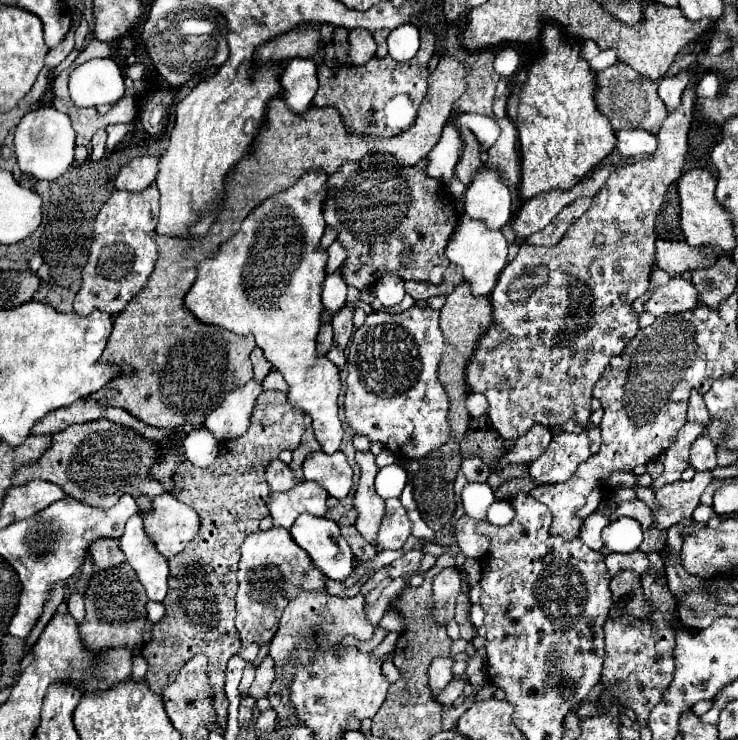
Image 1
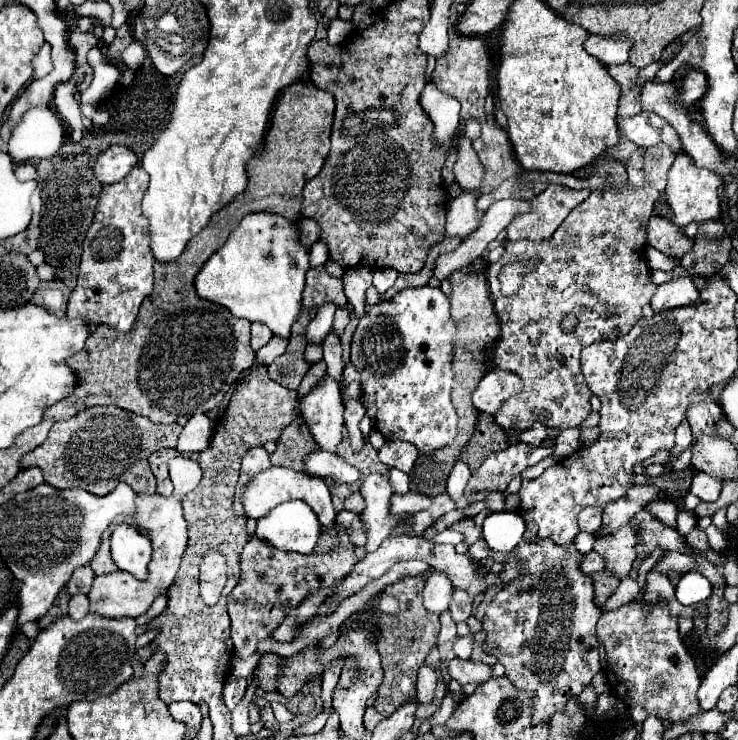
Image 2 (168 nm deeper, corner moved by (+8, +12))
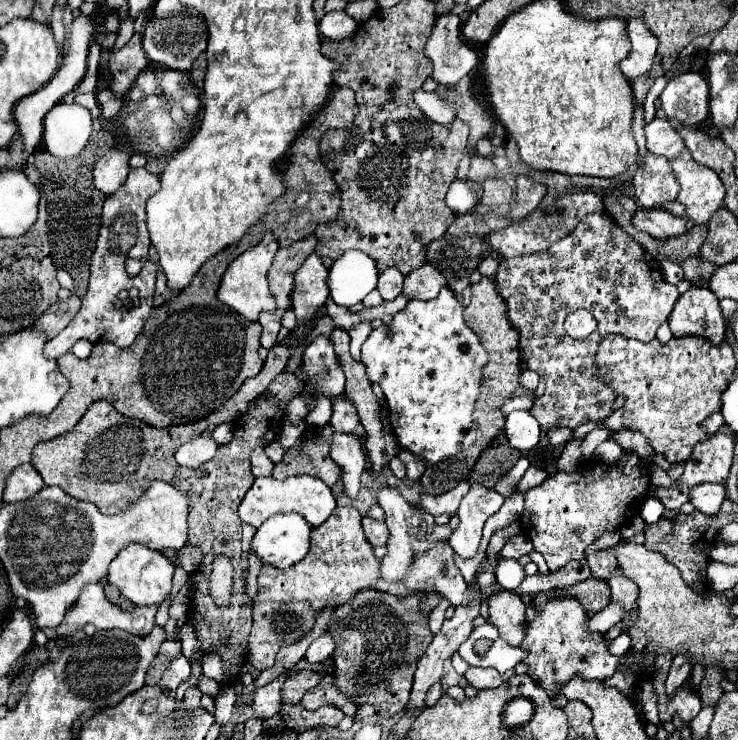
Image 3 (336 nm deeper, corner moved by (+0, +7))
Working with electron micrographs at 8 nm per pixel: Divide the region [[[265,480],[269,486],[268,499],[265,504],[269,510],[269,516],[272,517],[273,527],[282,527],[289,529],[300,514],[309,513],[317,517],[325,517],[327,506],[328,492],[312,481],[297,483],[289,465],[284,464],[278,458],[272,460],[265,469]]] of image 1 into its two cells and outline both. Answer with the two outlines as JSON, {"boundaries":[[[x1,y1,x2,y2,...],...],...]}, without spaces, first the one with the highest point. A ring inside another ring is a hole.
{"boundaries":[[[278,458,272,460,265,469,265,480,270,493,287,492,289,488,296,486,292,470]],[[312,481,297,483,287,492,271,493,265,504,272,517,273,527,289,529,300,514,325,517,328,492]]]}

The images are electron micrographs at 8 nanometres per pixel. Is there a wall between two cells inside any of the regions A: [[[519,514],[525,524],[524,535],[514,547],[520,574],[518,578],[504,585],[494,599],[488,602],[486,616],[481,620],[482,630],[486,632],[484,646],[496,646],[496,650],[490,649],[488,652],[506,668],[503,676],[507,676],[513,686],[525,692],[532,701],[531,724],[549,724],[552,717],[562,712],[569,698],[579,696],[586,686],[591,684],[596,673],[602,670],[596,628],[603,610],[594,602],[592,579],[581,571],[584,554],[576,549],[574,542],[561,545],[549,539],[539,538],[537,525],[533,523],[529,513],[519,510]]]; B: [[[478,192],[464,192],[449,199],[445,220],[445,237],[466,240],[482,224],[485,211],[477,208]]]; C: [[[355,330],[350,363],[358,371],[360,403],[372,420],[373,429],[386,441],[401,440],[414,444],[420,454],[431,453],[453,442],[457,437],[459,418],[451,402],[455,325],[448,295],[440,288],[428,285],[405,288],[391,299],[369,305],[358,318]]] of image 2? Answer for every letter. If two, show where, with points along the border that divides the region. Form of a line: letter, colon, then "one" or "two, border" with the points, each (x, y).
A: one
B: one
C: one

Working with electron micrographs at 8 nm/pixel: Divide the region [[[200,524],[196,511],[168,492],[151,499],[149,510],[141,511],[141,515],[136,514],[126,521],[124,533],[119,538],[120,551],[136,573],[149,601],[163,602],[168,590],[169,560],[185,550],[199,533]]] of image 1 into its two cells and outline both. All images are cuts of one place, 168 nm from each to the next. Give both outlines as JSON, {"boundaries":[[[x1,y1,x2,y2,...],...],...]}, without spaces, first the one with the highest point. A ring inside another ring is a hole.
{"boundaries":[[[168,492,151,499,149,510,141,511,141,520,148,539,167,561,185,550,199,533,201,524,193,508]],[[136,514,126,521,119,547,149,601,163,602,168,590,169,561,157,553,156,546,148,539,141,515]]]}

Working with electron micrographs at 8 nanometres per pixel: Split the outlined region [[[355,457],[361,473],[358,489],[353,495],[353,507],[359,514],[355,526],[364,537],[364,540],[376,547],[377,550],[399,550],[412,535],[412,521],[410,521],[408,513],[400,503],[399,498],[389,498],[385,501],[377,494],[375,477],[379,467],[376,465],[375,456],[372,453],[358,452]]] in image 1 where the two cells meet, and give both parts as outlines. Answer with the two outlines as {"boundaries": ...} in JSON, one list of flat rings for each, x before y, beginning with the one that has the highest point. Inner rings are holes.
{"boundaries":[[[358,452,355,457,361,473,358,489,353,495,353,507,359,514,355,526,364,540,379,550,377,534,386,514,385,500,375,490,375,477,379,467,372,453]],[[399,498,385,501,386,514,377,534,378,547,386,550,399,550,412,535,412,521]]]}

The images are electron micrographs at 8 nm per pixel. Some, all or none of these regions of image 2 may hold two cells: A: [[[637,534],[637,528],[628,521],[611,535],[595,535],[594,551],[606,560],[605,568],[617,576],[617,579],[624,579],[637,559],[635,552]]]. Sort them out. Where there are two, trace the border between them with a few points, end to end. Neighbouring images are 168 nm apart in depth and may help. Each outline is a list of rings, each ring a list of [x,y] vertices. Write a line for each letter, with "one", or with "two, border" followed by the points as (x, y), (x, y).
A: one

